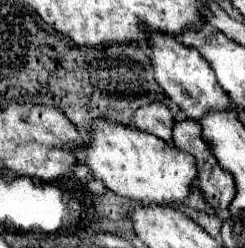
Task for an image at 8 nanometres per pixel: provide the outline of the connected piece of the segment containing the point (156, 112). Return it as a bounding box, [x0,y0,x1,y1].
[133,103,175,141]

